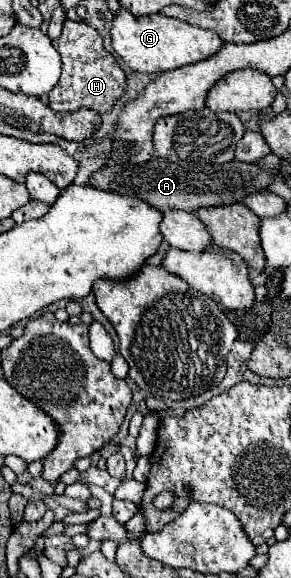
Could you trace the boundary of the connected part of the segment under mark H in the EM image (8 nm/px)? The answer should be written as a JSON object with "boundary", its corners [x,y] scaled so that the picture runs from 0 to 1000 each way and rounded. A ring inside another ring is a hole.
{"boundary":[[[227,35],[213,59],[179,73],[213,100],[213,128],[199,145],[179,152],[172,187],[186,194],[254,194],[275,187],[309,187],[337,197],[357,197],[385,187],[392,173],[419,166],[433,135],[419,118],[399,111],[392,97],[371,93],[351,80],[351,66],[302,38]]]}

